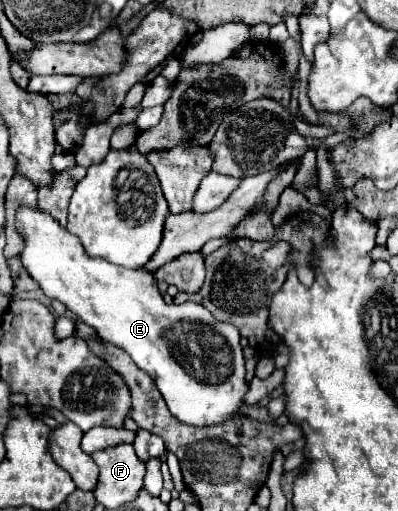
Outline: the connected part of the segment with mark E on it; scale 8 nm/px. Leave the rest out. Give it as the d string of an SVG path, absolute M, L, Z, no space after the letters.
M19 208L17 226L27 242L21 252L23 266L29 270L31 278L39 282L45 296L51 300L61 300L79 320L95 328L105 344L113 344L125 350L141 370L155 378L167 408L177 420L189 426L219 426L229 418L241 416L241 408L245 404L243 398L249 392L249 382L245 380L245 358L239 344L241 336L233 324L215 322L211 312L197 302L165 304L157 290L157 280L147 268L131 270L87 256L77 236L71 236L65 228L59 226L59 222L45 216L45 212L37 208Z

